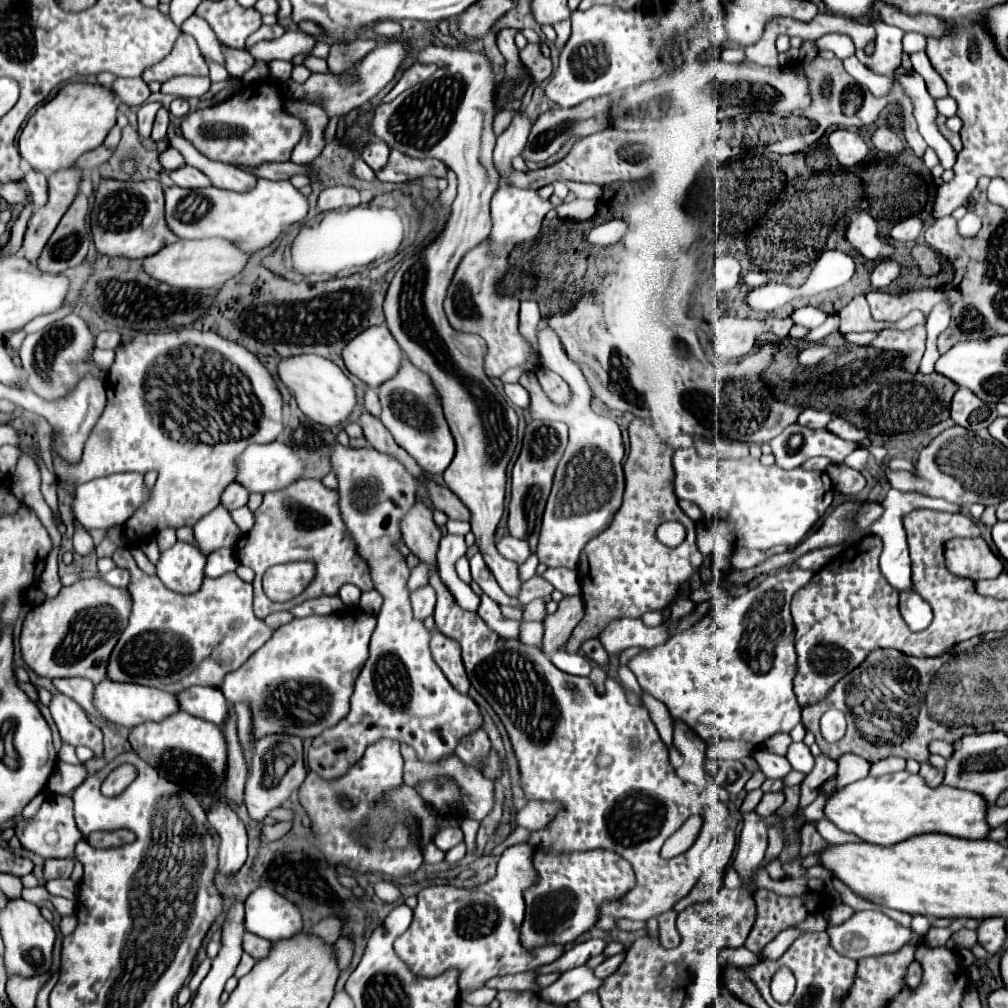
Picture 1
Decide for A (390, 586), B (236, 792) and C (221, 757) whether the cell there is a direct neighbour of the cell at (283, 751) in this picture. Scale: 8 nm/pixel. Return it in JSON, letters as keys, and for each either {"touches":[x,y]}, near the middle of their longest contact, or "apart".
{"A":{"touches":[305,760]},"B":{"touches":[245,782]},"C":"apart"}

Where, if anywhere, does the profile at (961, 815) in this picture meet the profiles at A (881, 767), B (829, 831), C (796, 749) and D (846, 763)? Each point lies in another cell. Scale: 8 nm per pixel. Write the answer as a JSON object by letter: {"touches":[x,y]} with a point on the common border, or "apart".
{"A":{"touches":[887,773]},"B":{"touches":[843,830]},"C":"apart","D":{"touches":[849,783]}}

